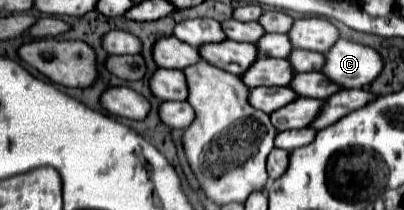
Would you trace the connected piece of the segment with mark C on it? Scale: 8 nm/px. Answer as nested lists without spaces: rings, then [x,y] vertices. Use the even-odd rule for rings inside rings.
[[[339,38],[325,54],[321,72],[339,88],[363,88],[379,76],[381,68],[383,60],[373,48]]]

